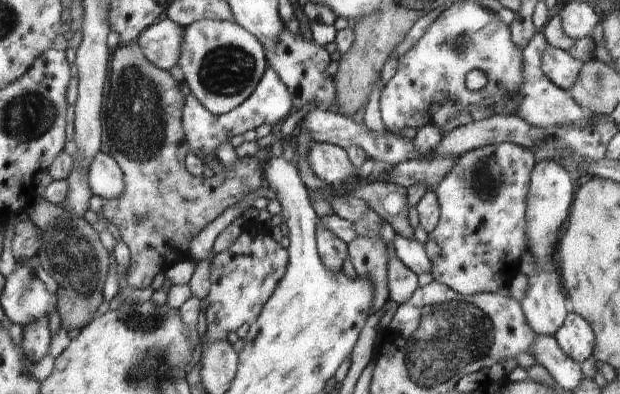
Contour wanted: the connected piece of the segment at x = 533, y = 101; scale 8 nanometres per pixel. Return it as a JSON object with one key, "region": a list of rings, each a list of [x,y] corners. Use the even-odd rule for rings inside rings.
{"region":[[[540,30],[534,39],[531,39],[530,45],[523,49],[523,83],[511,94],[511,99],[516,103],[518,110],[516,117],[520,117],[524,123],[532,125],[532,127],[556,127],[556,125],[576,125],[576,127],[584,127],[592,123],[592,116],[597,116],[588,108],[580,107],[569,92],[556,87],[552,80],[544,75],[542,70],[542,59],[546,47],[548,47],[546,37]]]}

